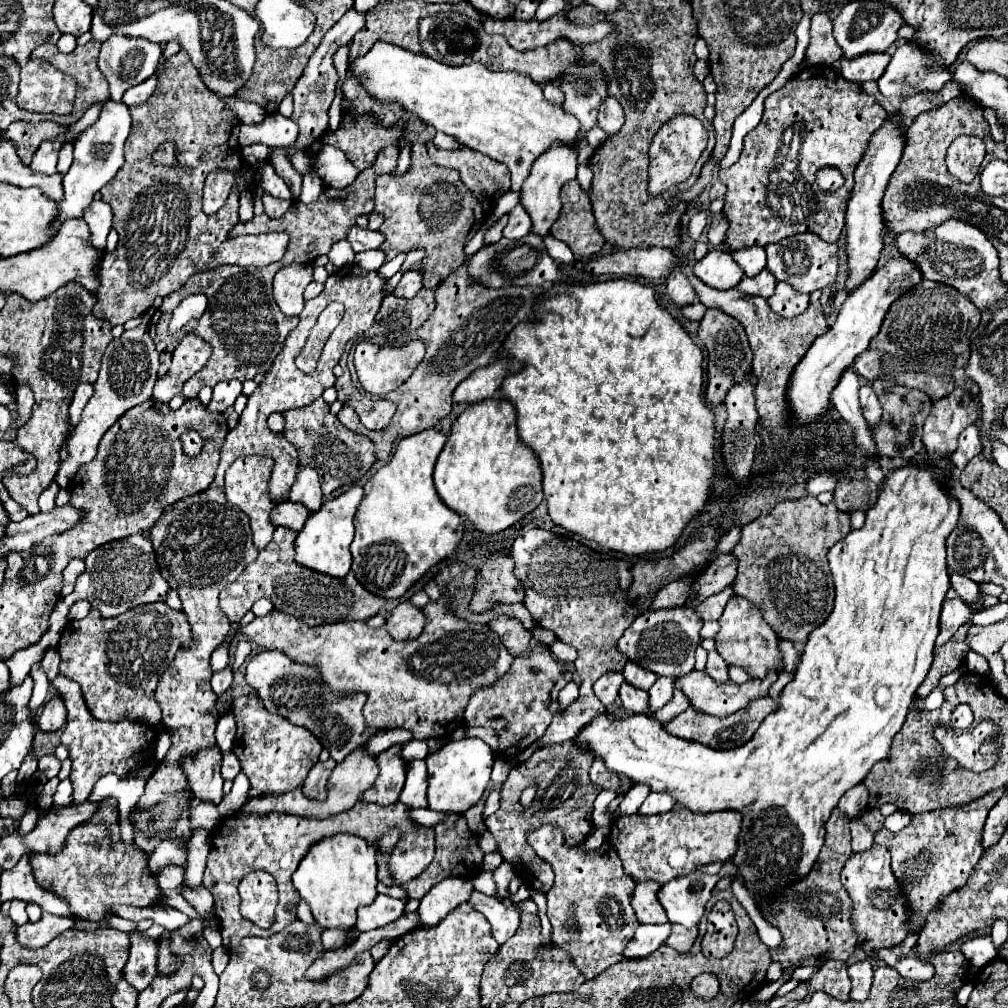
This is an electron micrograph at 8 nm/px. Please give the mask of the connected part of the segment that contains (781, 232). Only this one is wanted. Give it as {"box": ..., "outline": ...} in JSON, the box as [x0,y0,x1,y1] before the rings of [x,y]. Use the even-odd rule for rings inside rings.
{"box":[718,66,884,252],"outline":[[[808,66],[796,72],[784,88],[764,100],[764,116],[760,124],[746,134],[738,162],[734,162],[730,168],[720,168],[718,172],[718,180],[728,188],[724,196],[724,216],[728,220],[724,242],[728,248],[736,252],[752,246],[768,246],[796,232],[814,232],[822,240],[836,244],[844,228],[848,196],[854,188],[854,168],[862,158],[870,136],[884,120],[884,108],[872,96],[864,94],[858,84],[844,80],[832,66]],[[822,166],[838,168],[846,180],[844,188],[824,194],[814,180],[816,170]]]}

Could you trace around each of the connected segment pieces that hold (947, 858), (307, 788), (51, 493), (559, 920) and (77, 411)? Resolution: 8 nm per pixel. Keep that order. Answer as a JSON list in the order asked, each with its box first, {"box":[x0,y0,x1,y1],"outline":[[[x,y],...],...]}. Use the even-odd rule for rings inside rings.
[{"box":[874,788,1004,934],"outline":[[[1004,788],[974,800],[974,804],[940,808],[928,814],[916,814],[914,820],[900,832],[892,834],[888,830],[878,830],[874,842],[886,846],[892,852],[892,872],[906,896],[908,904],[908,930],[918,934],[932,910],[940,910],[942,898],[950,892],[962,888],[980,860],[982,848],[982,826],[990,808],[1004,796]]]},{"box":[302,758,336,800],"outline":[[[328,758],[326,762],[318,762],[312,766],[312,770],[308,772],[308,778],[304,782],[302,792],[310,798],[318,798],[324,800],[326,798],[326,780],[332,772],[332,768],[336,766],[336,762],[332,758]]]},{"box":[40,480,60,512],"outline":[[[52,480],[50,488],[46,488],[46,490],[40,494],[40,510],[42,510],[42,512],[48,512],[48,510],[52,510],[52,508],[56,506],[54,500],[56,500],[58,490],[60,490],[60,488],[56,488],[56,480]]]},{"box":[528,824,640,980],"outline":[[[546,824],[536,832],[528,834],[528,842],[540,858],[552,864],[556,874],[548,900],[548,918],[552,922],[552,944],[572,956],[572,962],[584,974],[586,980],[598,976],[602,970],[606,970],[616,962],[628,960],[624,956],[624,944],[628,944],[632,932],[640,926],[640,922],[636,920],[636,914],[630,906],[634,880],[624,872],[612,844],[606,842],[590,852],[586,852],[582,846],[566,846],[560,828],[552,824]],[[572,902],[576,902],[574,918],[578,920],[580,926],[580,936],[576,940],[568,940],[568,936],[562,930],[566,926],[568,916],[572,914],[570,910]]]},{"box":[68,382,92,432],"outline":[[[86,382],[86,384],[80,384],[80,386],[76,388],[74,398],[72,398],[72,402],[70,402],[70,408],[68,408],[68,416],[70,416],[70,428],[68,428],[68,432],[72,432],[74,426],[78,424],[80,414],[82,414],[82,410],[84,410],[86,402],[90,400],[90,396],[92,396],[92,384]]]}]

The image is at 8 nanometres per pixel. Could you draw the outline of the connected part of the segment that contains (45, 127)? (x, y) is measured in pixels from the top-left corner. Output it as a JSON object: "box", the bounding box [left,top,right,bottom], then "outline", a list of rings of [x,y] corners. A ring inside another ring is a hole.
{"box":[2,120,68,164],"outline":[[[18,120],[18,122],[10,124],[10,128],[2,132],[2,136],[14,140],[18,146],[18,156],[22,158],[24,164],[30,164],[34,152],[38,150],[38,146],[42,142],[60,138],[66,132],[68,132],[68,126],[60,126],[50,120],[42,120],[38,124],[24,124],[22,120]]]}

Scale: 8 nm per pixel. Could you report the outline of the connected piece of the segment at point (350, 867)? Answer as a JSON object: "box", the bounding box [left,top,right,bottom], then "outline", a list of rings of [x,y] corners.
{"box":[292,834,376,928],"outline":[[[336,834],[332,838],[320,840],[310,848],[308,856],[300,862],[292,876],[292,882],[304,902],[308,902],[312,916],[320,928],[344,928],[356,926],[356,910],[360,906],[372,904],[376,892],[376,848],[360,836]]]}

